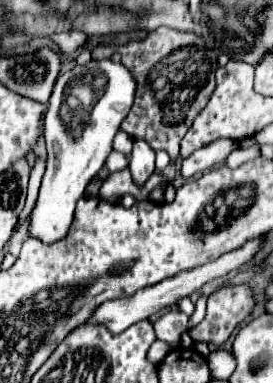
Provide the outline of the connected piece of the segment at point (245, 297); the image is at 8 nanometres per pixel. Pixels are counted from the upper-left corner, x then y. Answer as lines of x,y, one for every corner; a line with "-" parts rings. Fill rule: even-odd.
247,283
223,287
209,295
205,319
189,329
189,337
197,343
213,343
221,347
233,329
253,311
253,289

